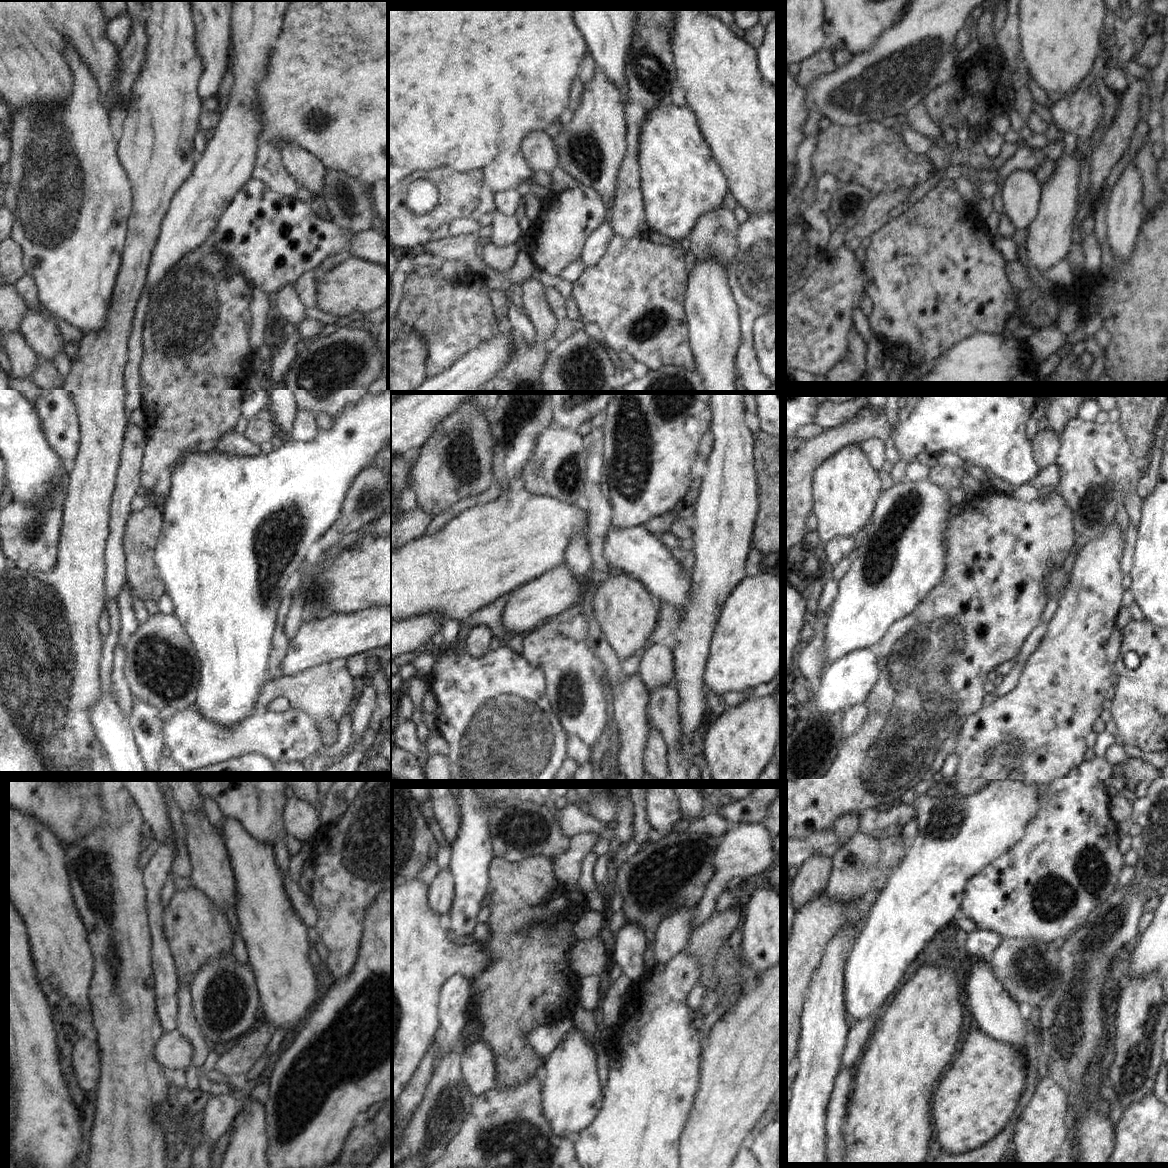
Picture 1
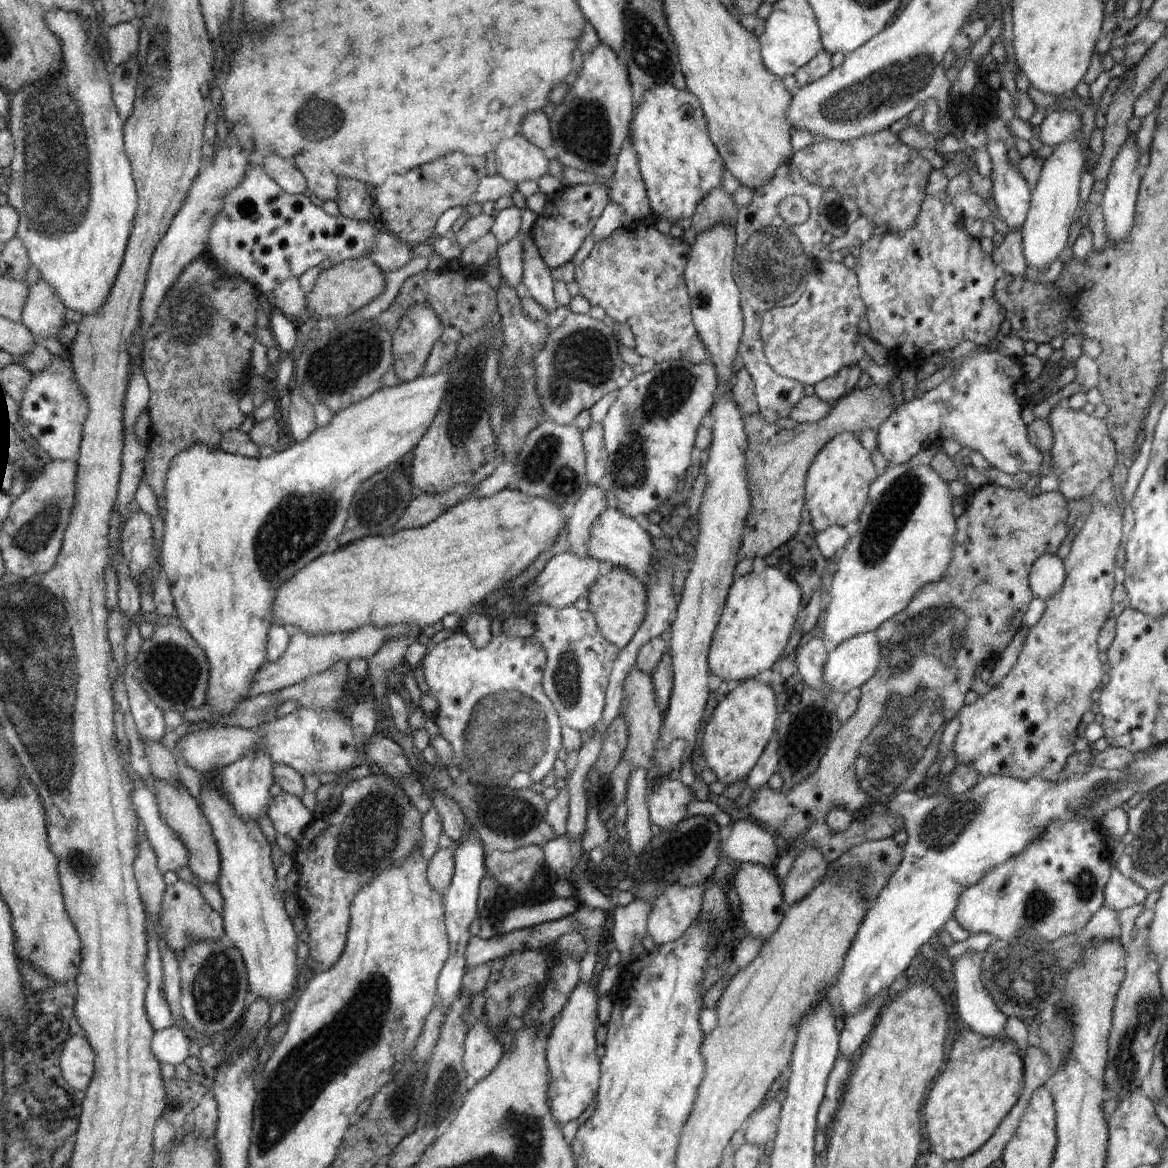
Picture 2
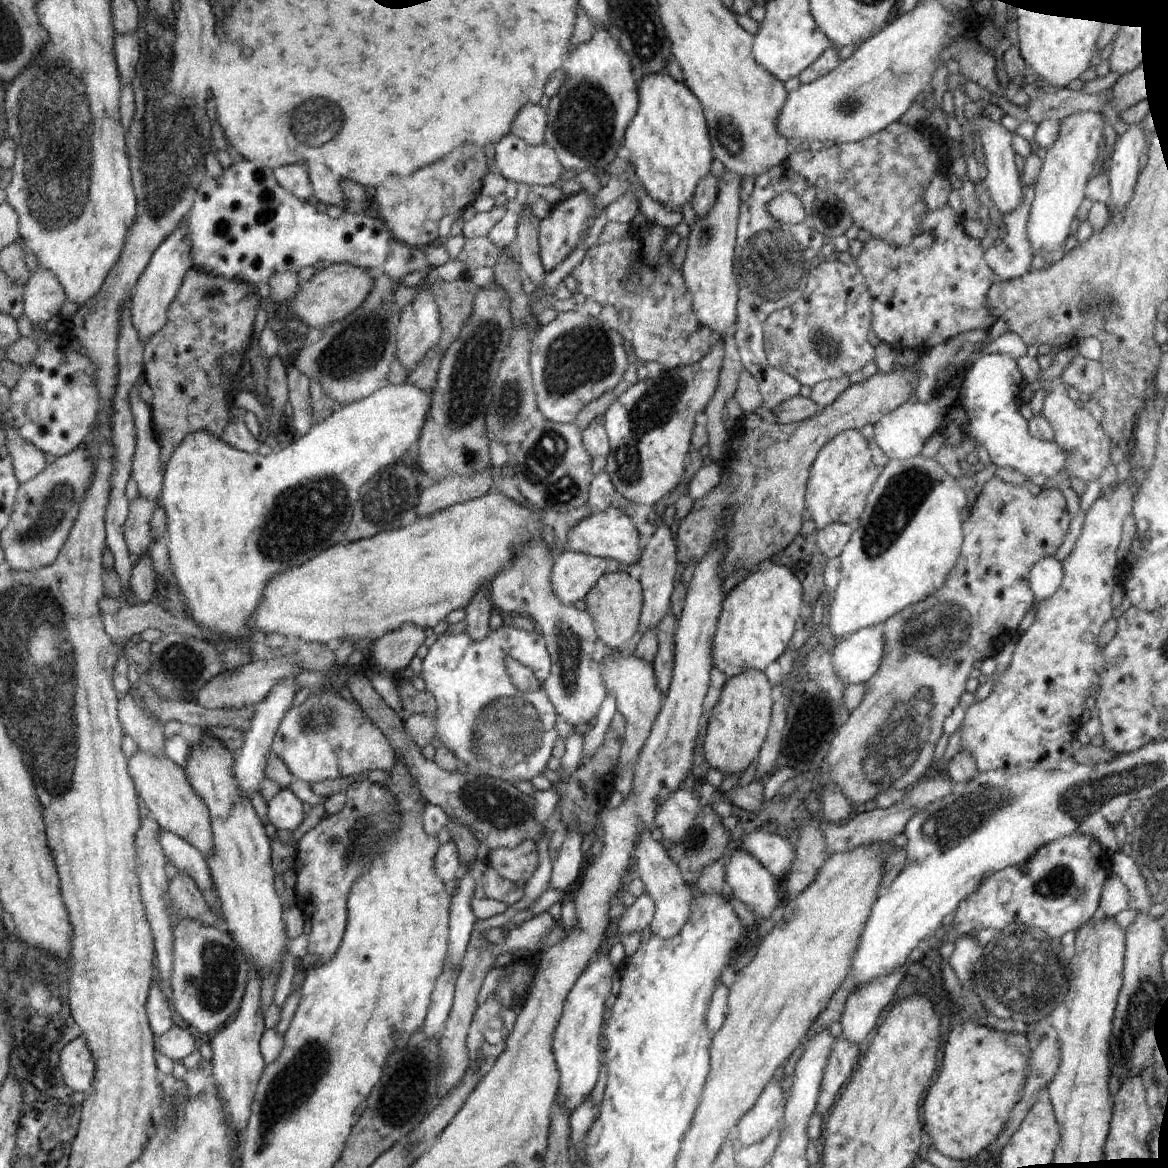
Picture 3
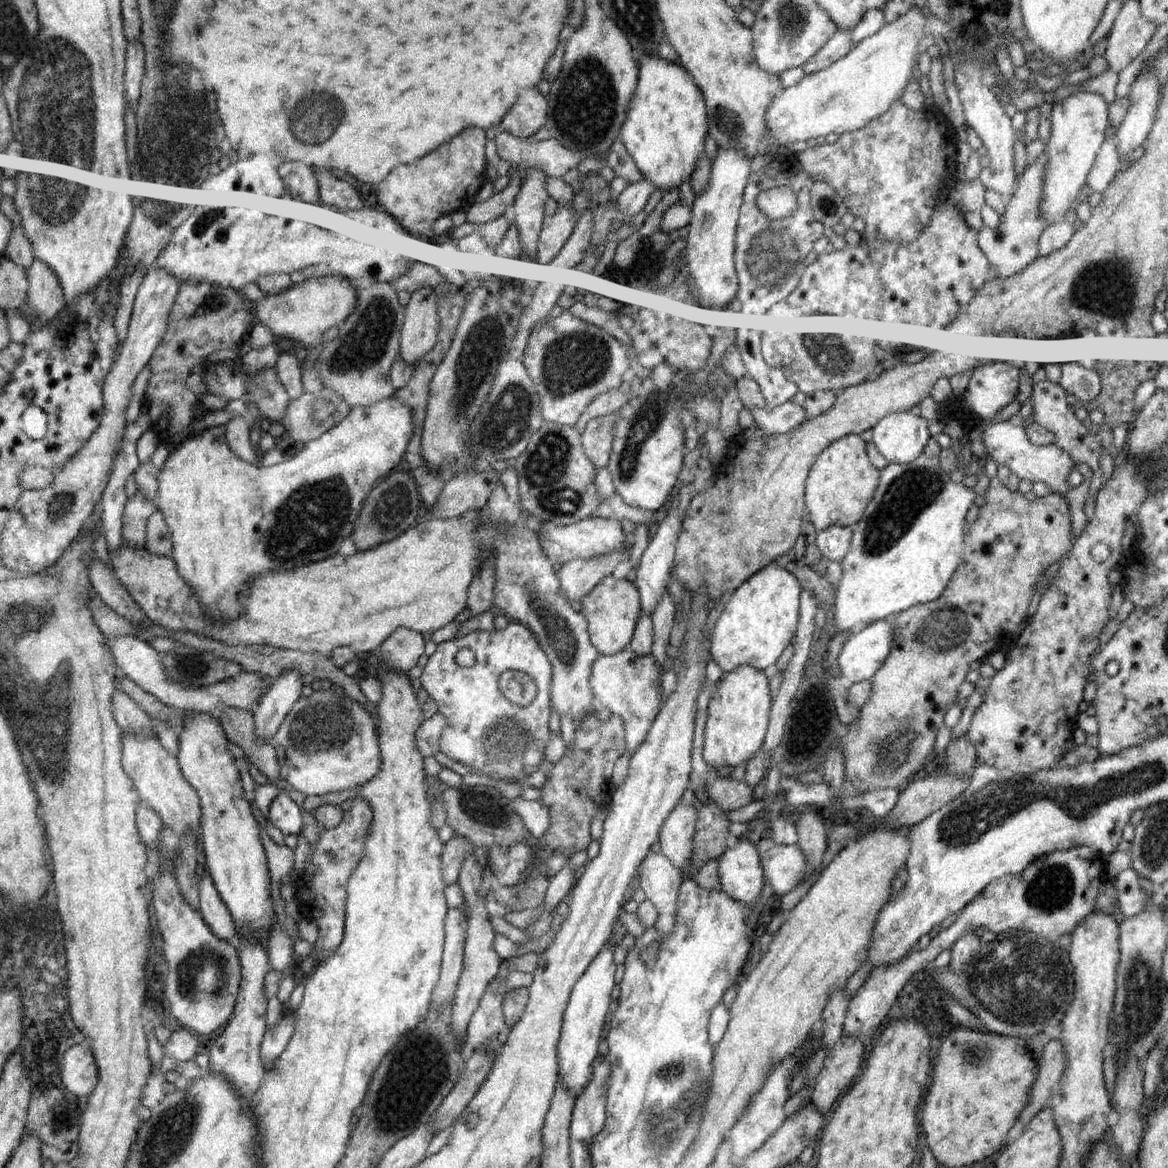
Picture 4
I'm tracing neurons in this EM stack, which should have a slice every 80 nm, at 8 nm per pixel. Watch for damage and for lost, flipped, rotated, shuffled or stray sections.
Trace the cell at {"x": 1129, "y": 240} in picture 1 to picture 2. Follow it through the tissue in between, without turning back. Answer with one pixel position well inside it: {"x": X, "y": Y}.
{"x": 1119, "y": 200}

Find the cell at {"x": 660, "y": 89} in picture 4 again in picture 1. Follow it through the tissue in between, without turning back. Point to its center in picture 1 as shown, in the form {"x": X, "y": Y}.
{"x": 681, "y": 180}

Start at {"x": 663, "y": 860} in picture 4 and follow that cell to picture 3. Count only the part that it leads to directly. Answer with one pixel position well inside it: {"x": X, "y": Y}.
{"x": 662, "y": 877}

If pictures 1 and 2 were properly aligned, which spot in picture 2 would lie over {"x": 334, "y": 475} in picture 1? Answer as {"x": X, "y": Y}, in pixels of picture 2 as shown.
{"x": 334, "y": 483}

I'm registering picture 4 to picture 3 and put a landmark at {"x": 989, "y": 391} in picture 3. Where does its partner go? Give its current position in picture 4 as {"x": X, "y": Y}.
{"x": 988, "y": 399}

